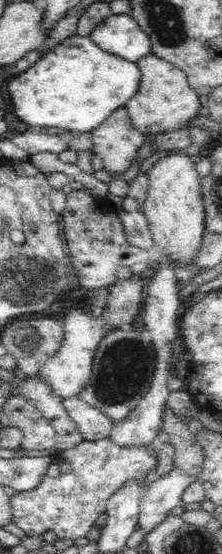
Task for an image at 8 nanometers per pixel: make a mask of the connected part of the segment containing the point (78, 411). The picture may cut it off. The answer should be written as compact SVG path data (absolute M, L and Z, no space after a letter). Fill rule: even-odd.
M76 396L65 398L62 403L66 408L67 414L78 426L83 441L102 440L109 437L114 423L112 418Z

